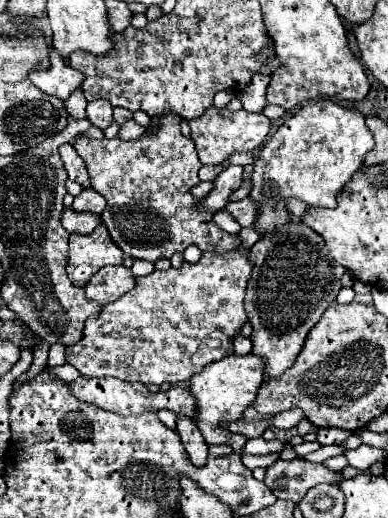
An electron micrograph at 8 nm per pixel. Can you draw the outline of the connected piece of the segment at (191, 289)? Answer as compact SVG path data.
M239 245L225 253L207 251L197 263L183 261L179 269L155 269L147 277L137 277L137 283L131 291L127 291L115 303L105 305L99 315L87 319L81 343L67 347L67 363L71 363L83 377L111 375L123 381L139 381L143 385L163 385L187 381L207 363L233 355L233 339L247 323L243 297L253 271L249 253L251 249L245 245Z

